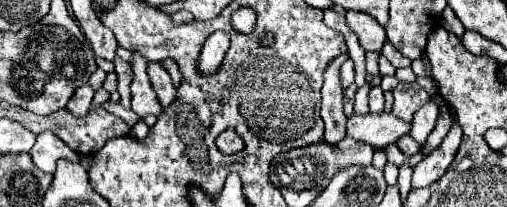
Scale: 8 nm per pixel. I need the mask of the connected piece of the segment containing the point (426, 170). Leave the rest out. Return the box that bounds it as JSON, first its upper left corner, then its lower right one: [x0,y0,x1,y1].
[412,122,462,188]

